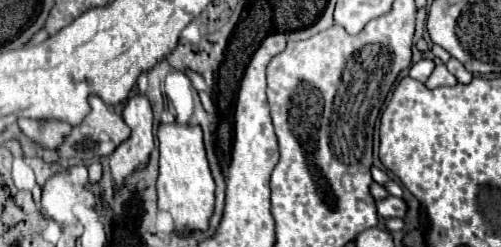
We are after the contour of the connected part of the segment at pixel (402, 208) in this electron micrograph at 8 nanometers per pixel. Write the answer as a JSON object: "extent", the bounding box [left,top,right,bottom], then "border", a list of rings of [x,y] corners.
{"extent":[377,197,407,219],"border":[[[387,197],[387,199],[381,199],[377,201],[377,213],[383,217],[383,219],[389,219],[389,217],[405,217],[405,211],[407,211],[407,205],[403,199],[397,199],[397,197]]]}

